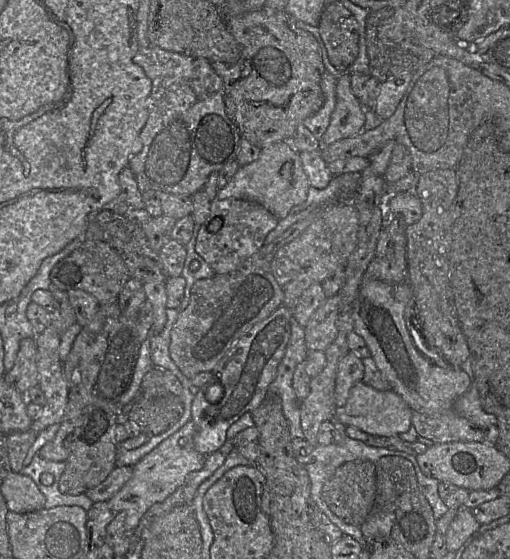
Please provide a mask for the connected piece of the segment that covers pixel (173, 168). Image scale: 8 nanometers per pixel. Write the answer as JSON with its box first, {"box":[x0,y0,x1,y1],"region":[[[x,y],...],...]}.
{"box":[128,46,242,196],"region":[[[158,46],[140,47],[133,62],[143,68],[152,81],[152,90],[148,97],[149,117],[140,133],[143,147],[130,159],[128,166],[134,172],[142,193],[151,190],[193,196],[204,188],[212,172],[219,172],[237,160],[242,135],[227,113],[223,79],[207,59],[164,50]]]}

